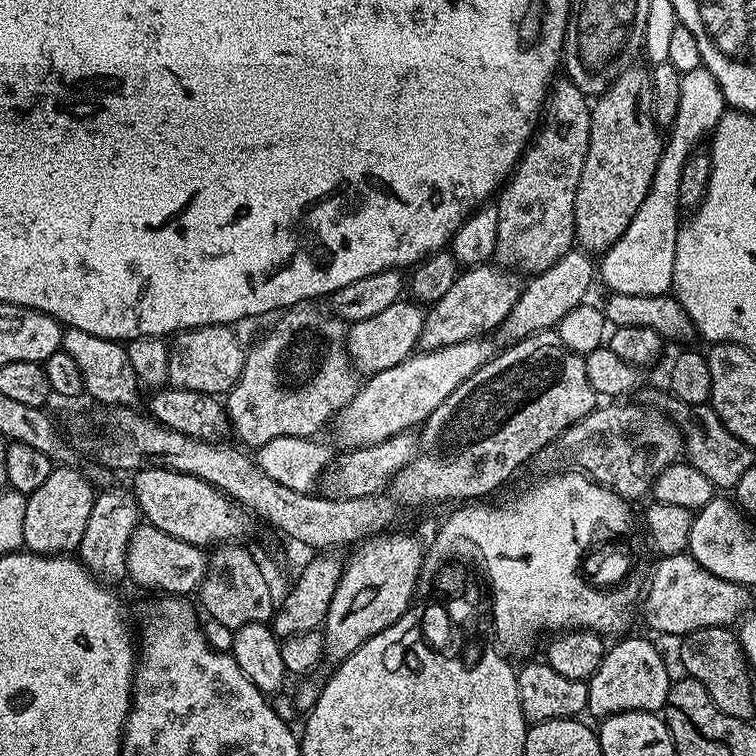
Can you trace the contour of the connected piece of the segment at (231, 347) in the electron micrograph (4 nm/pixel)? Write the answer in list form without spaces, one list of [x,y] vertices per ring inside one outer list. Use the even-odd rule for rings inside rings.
[[[211,324],[201,328],[186,328],[183,332],[175,333],[168,344],[168,357],[170,358],[168,384],[182,390],[194,390],[198,394],[218,397],[227,394],[236,385],[238,378],[242,378],[246,355],[245,345],[240,345],[239,338],[232,331],[233,329],[227,324]]]

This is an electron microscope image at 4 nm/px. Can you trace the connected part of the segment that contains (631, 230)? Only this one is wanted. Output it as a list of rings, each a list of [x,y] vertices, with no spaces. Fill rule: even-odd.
[[[688,96],[678,98],[678,114],[674,118],[670,131],[663,141],[658,166],[654,170],[654,182],[638,206],[638,214],[626,226],[622,238],[603,253],[598,264],[598,280],[608,287],[609,293],[618,295],[662,295],[672,286],[674,278],[674,250],[682,223],[682,209],[678,198],[678,186],[682,182],[682,166],[686,158],[697,151],[700,144],[709,139],[716,131],[718,122],[724,117],[726,108],[723,103],[688,104]]]

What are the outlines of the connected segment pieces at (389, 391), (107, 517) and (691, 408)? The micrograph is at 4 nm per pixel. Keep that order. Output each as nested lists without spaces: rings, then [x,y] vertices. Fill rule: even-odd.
[[[477,338],[458,342],[454,346],[420,350],[398,362],[398,366],[390,366],[390,370],[371,373],[356,389],[352,401],[334,418],[336,440],[341,449],[365,448],[378,442],[386,442],[386,438],[394,438],[403,432],[419,429],[424,421],[474,374],[487,360],[494,355],[494,347],[488,338]]]
[[[127,487],[108,488],[101,491],[94,502],[94,510],[90,510],[90,519],[86,522],[86,530],[82,533],[82,542],[78,549],[78,559],[91,570],[97,580],[109,585],[127,577],[126,550],[134,530],[142,522],[140,507],[136,495]]]
[[[645,386],[639,389],[639,394],[640,404],[646,408],[658,409],[676,425],[686,441],[687,463],[702,470],[702,474],[706,474],[706,478],[710,478],[713,489],[735,489],[742,474],[746,474],[746,470],[750,470],[750,466],[754,463],[754,450],[749,444],[743,444],[741,440],[734,438],[734,434],[730,434],[730,430],[726,430],[726,426],[718,418],[716,411],[712,409],[711,403],[687,404],[667,391],[659,392],[656,388],[645,388]]]

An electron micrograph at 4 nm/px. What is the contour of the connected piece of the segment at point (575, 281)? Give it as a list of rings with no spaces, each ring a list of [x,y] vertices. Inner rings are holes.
[[[583,250],[567,252],[554,266],[547,268],[545,272],[537,272],[531,277],[529,284],[525,283],[520,290],[520,297],[514,302],[514,310],[500,325],[499,335],[509,336],[509,341],[525,340],[536,332],[547,332],[555,329],[557,324],[570,310],[574,310],[580,304],[585,303],[588,287],[594,284],[594,260],[589,253]]]

